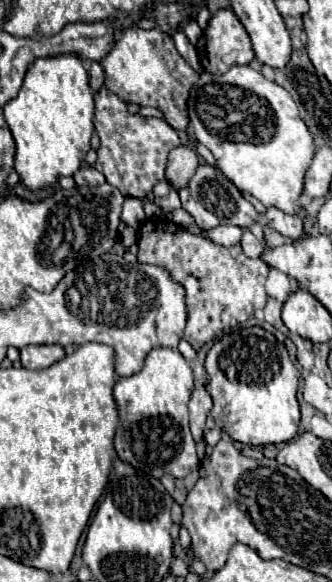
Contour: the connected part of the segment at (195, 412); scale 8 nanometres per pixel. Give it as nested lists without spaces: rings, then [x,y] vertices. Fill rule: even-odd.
[[[205,386],[195,388],[193,394],[191,394],[191,400],[189,400],[189,416],[191,416],[191,432],[193,432],[193,438],[197,442],[203,438],[205,420],[207,420],[207,414],[209,414],[211,406],[213,406],[211,396],[205,390]]]

